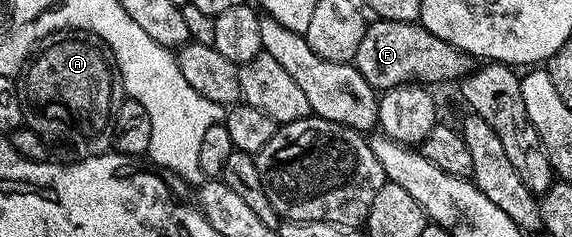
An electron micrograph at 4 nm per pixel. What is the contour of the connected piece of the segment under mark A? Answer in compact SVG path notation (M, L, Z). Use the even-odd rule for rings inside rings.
M63 30L51 35L29 57L20 76L22 119L25 127L36 130L36 134L44 138L44 142L51 150L55 153L63 152L66 155L63 157L102 156L105 152L111 151L114 139L112 123L112 117L116 111L114 84L116 88L116 65L110 55L110 49L96 34Z

